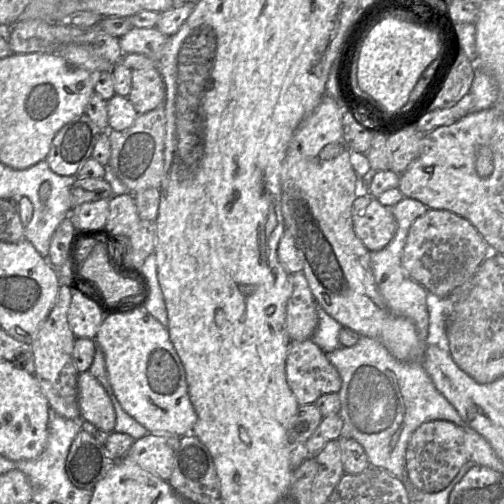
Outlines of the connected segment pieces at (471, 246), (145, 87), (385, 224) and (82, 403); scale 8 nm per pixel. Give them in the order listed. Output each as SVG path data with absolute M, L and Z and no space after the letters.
M429 209L425 215L416 219L409 229L402 254L402 265L429 295L446 298L456 288L472 279L491 252L483 237L468 220L447 210Z
M155 68L132 69L132 87L127 98L138 114L165 104L165 84Z
M361 189L352 207L354 232L370 251L379 251L393 239L397 223L390 210L377 197Z
M89 371L78 375L78 404L81 420L107 433L114 431L116 415L113 403L104 387Z

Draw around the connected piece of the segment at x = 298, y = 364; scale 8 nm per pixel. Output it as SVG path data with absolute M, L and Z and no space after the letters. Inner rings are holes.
M312 339L291 342L286 378L299 405L312 404L323 394L338 393L342 384L327 354Z

